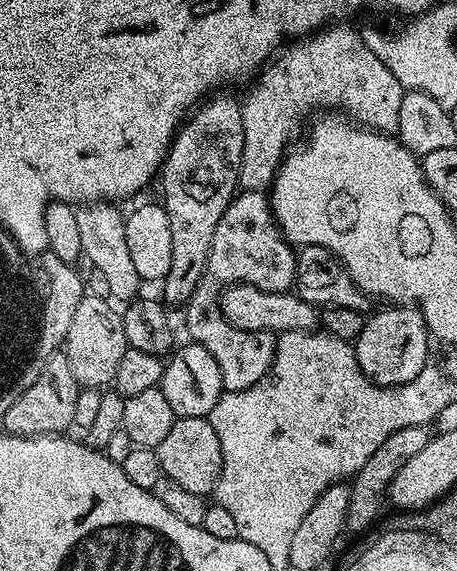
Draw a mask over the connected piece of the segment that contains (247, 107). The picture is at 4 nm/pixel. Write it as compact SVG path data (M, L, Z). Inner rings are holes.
M326 25L312 35L290 42L280 54L270 58L252 80L253 88L246 93L241 103L243 157L239 161L237 178L237 185L241 191L265 191L272 184L282 159L302 138L307 120L322 109L336 109L348 116L352 122L366 129L382 133L396 132L399 105L403 105L406 90L399 85L399 81L395 81L391 69L387 69L387 65L383 65L383 61L379 61L379 57L375 57L371 49L367 49L367 45L361 40L360 30L356 26L354 28L345 26L349 25Z

